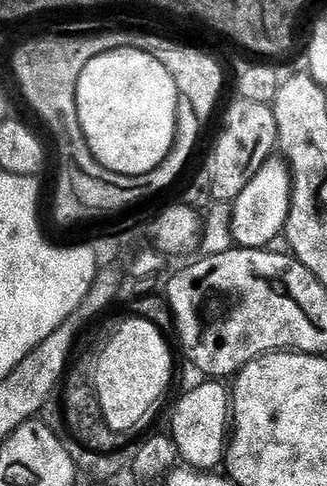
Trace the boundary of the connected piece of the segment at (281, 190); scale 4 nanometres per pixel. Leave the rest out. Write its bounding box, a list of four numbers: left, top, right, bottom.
[232,159,292,249]

